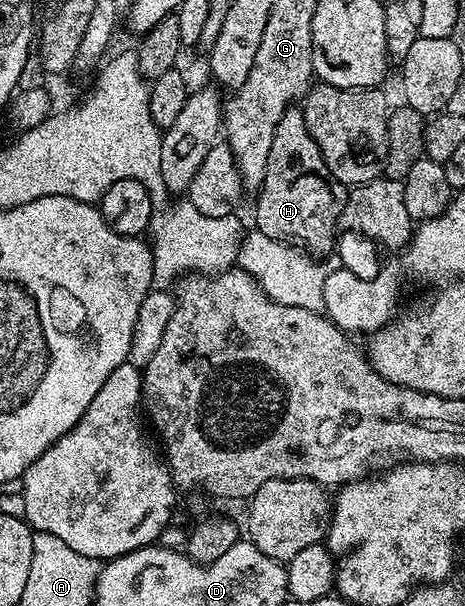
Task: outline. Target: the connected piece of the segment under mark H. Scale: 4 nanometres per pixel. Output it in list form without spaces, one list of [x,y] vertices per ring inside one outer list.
[[[299,105],[289,106],[282,120],[278,120],[278,128],[274,128],[266,176],[255,198],[255,229],[266,232],[270,240],[283,242],[309,256],[333,253],[348,190],[326,168],[326,160],[322,160],[322,152],[306,128],[304,111]]]

